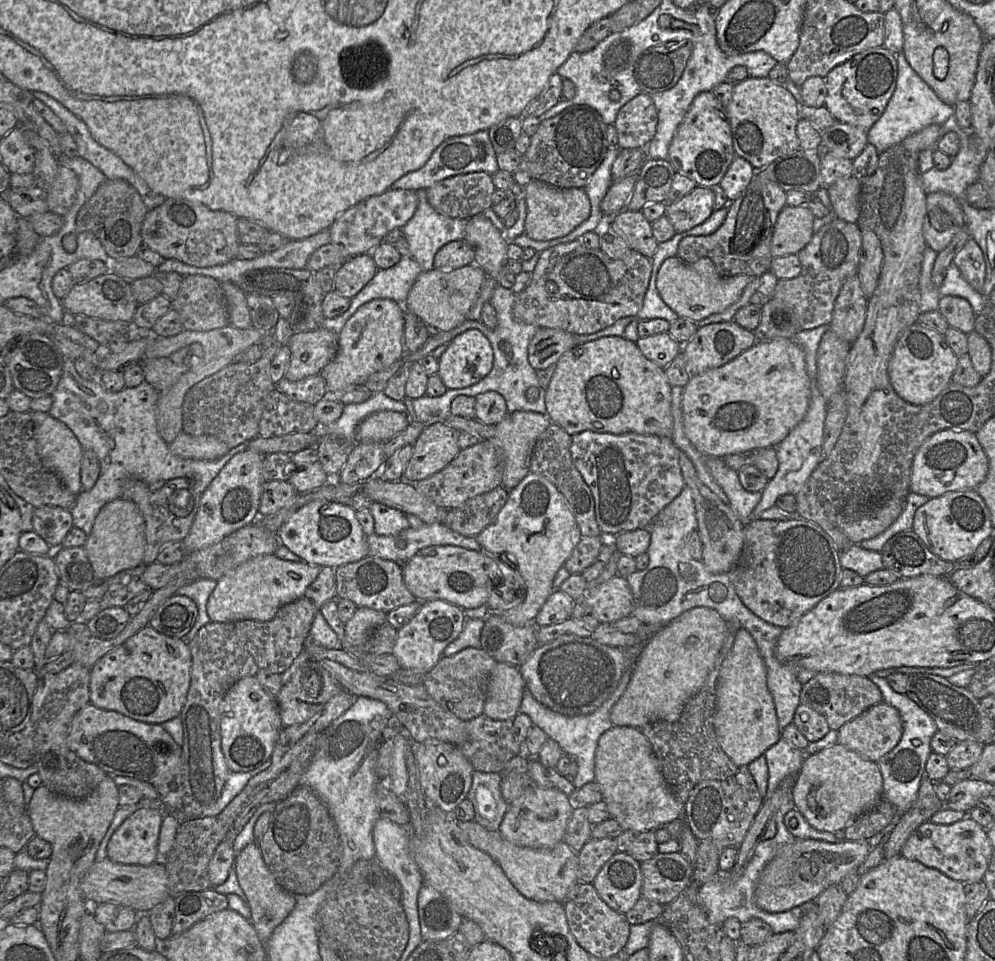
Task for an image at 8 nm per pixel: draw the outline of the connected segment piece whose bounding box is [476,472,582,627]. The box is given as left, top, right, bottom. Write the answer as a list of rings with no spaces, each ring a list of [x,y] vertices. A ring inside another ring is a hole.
[[[529,472],[516,487],[509,490],[503,508],[476,536],[486,552],[497,557],[502,553],[514,556],[517,569],[527,586],[527,596],[521,604],[495,614],[516,627],[534,623],[540,609],[555,590],[553,580],[557,571],[570,557],[581,538],[578,524],[564,496],[545,477]]]

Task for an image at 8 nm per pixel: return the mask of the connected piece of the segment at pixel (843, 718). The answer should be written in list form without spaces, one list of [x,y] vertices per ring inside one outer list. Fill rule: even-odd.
[[[819,672],[803,685],[800,692],[800,703],[824,716],[830,729],[836,731],[845,723],[881,702],[883,702],[883,696],[878,686],[868,677],[859,675]]]

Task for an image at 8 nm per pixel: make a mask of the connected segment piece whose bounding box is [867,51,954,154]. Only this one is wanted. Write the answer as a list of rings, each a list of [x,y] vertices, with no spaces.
[[[903,51],[896,54],[896,59],[898,74],[895,91],[881,117],[867,131],[867,142],[876,148],[878,154],[901,143],[906,137],[929,125],[942,126],[954,114],[954,107],[945,104],[938,98],[930,86],[908,63]]]

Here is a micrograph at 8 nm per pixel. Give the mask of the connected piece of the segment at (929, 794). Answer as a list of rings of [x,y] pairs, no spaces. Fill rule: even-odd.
[[[924,772],[917,800],[907,812],[900,816],[884,845],[885,859],[900,855],[910,834],[921,824],[930,821],[933,815],[945,807],[944,802],[936,794],[936,783],[930,780]]]

